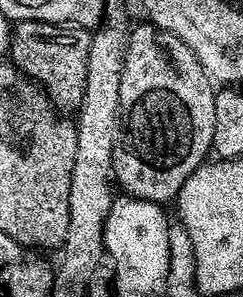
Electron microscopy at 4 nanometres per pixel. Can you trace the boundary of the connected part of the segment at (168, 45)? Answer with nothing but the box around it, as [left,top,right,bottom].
[112,24,215,204]

